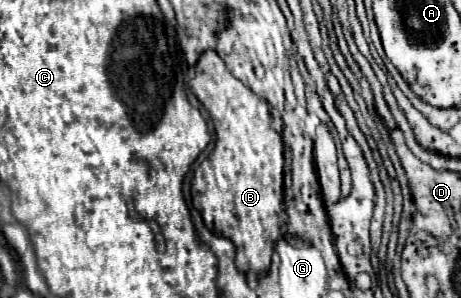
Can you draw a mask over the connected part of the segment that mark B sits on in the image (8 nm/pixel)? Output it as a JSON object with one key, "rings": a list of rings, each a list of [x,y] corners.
{"rings":[[[205,51],[188,86],[205,105],[215,133],[215,149],[194,171],[192,204],[201,209],[209,231],[235,243],[235,265],[241,271],[263,275],[271,265],[273,247],[281,235],[281,201],[283,201],[283,141],[271,127],[267,101],[257,97],[247,85],[235,79],[215,51]]]}

